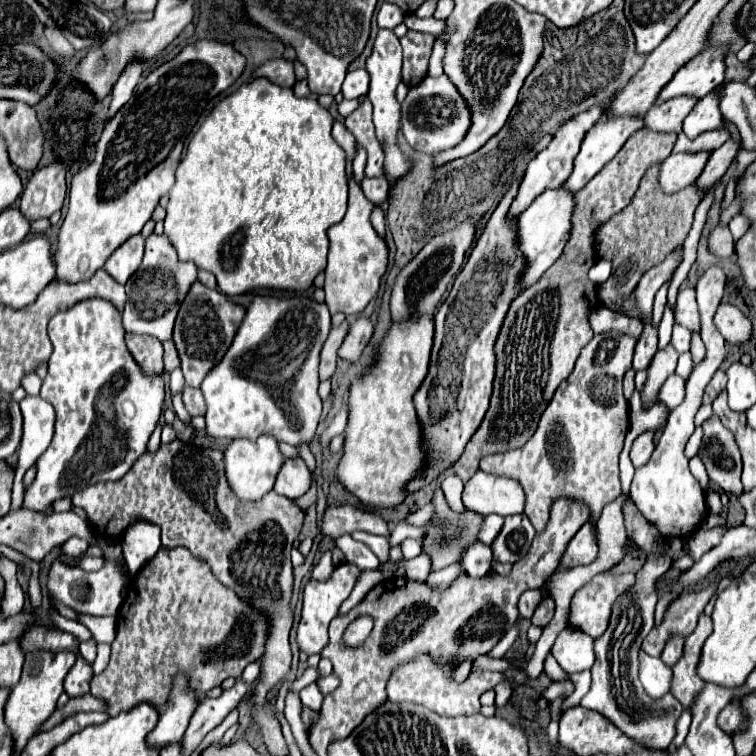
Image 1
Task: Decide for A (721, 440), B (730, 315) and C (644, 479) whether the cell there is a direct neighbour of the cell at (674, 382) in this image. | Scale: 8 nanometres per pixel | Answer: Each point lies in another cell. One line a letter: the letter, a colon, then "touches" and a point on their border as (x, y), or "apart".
A: apart
B: apart
C: touches (682, 398)

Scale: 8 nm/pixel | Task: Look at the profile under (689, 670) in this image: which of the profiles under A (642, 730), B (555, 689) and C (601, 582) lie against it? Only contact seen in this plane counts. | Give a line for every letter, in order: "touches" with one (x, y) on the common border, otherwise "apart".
A: touches (678, 700)
B: apart
C: apart

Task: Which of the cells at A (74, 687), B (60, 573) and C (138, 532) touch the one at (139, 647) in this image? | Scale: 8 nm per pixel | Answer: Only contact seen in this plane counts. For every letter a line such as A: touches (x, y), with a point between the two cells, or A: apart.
A: touches (89, 683)
B: touches (119, 607)
C: touches (145, 565)

